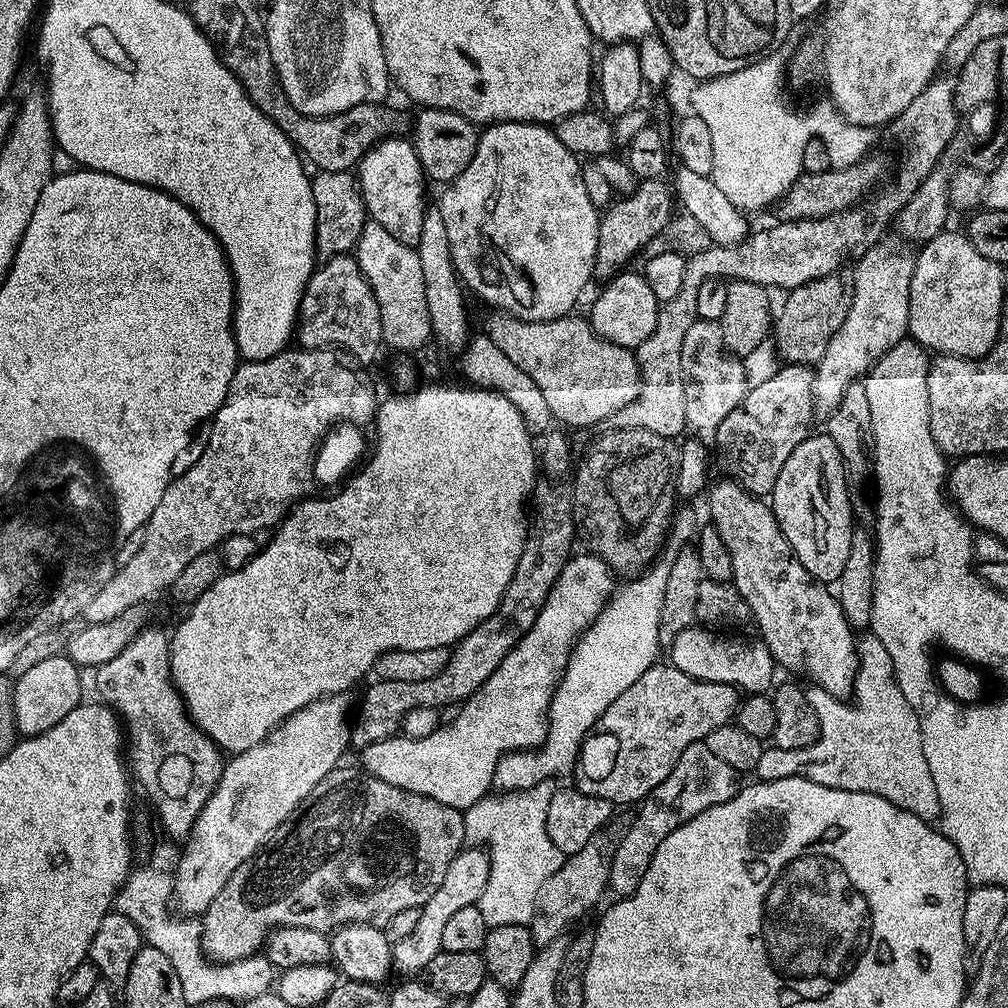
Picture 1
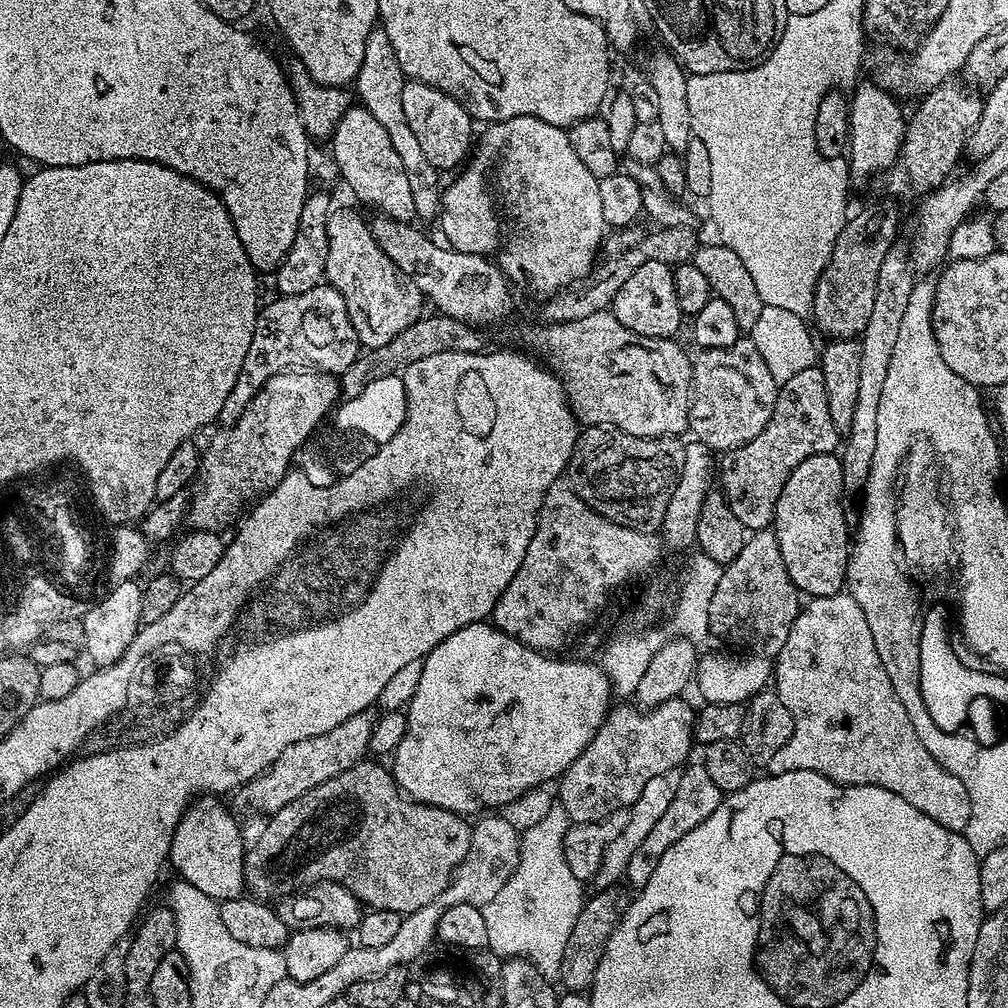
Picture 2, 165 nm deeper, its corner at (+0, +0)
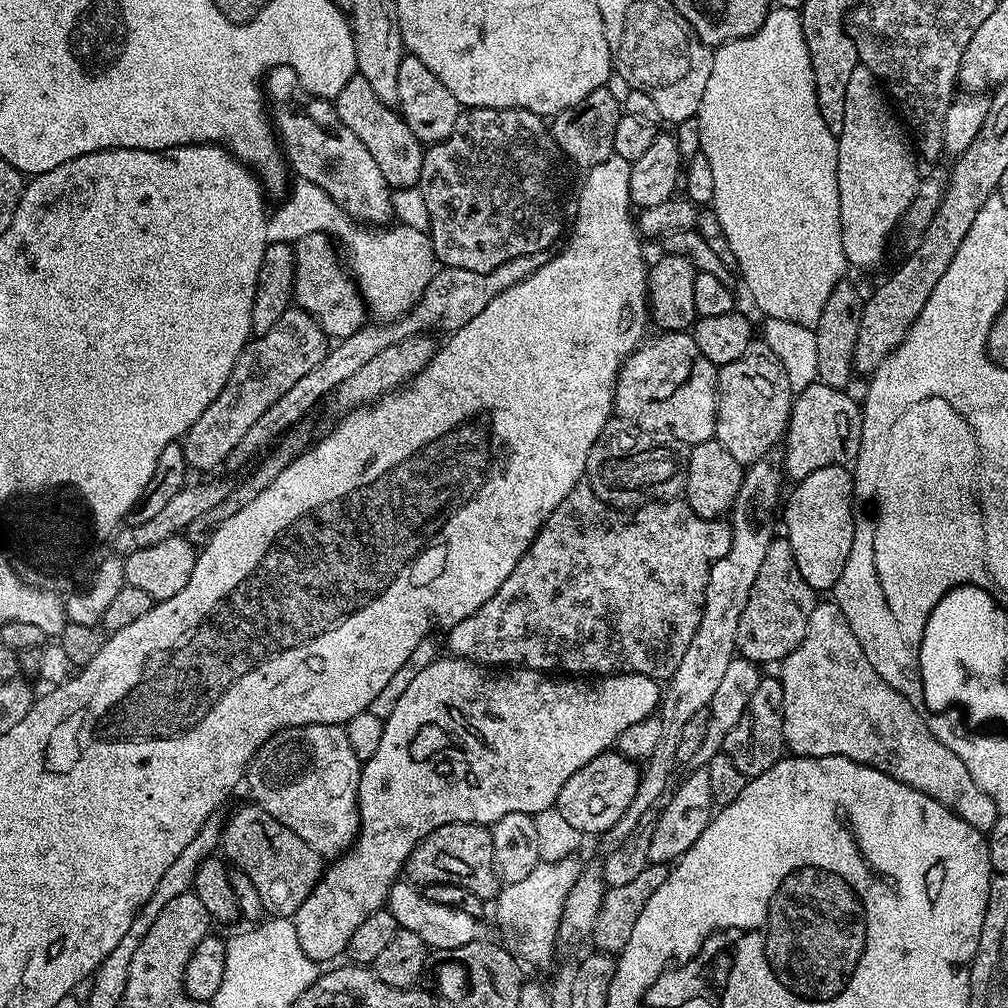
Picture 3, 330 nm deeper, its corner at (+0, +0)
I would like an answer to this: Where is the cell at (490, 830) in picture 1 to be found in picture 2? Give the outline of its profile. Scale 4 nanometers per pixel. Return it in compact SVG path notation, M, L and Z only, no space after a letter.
M556 802L542 822L523 829L520 861L510 882L483 907L488 947L501 958L526 958L546 978L559 973L562 950L566 950L566 942L586 899L585 885L574 878L574 870L566 863L564 839L569 827L566 810Z

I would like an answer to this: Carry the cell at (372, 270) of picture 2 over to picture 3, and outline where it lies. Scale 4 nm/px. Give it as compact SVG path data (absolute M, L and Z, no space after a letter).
M311 232L295 241L292 298L295 307L312 316L329 338L352 335L366 323L364 298L346 271L333 237L326 232Z

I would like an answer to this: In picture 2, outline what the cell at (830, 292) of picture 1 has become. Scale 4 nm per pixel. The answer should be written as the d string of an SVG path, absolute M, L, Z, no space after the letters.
M896 202L888 203L892 204L876 204L873 208L858 213L857 216L856 213L849 215L844 223L842 234L834 244L830 262L824 273L820 275L812 303L810 320L817 333L825 332L825 337L847 340L859 337L866 330L866 321L870 319L874 307L874 294L878 290L878 270L882 270L882 258L886 258L886 254L898 240L896 231L900 228L901 205Z

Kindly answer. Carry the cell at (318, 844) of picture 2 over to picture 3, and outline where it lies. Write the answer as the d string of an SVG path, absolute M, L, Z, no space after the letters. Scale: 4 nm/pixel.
M454 822L438 827L412 849L404 863L403 875L417 886L462 886L462 890L470 890L470 894L485 902L495 901L496 893L502 887L502 881L496 874L492 834L483 824Z

